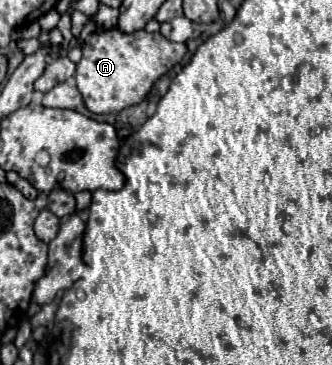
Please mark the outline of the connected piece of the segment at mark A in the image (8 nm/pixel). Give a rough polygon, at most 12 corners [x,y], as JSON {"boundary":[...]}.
{"boundary":[[145,29],[89,35],[77,89],[91,113],[141,103],[185,43]]}

